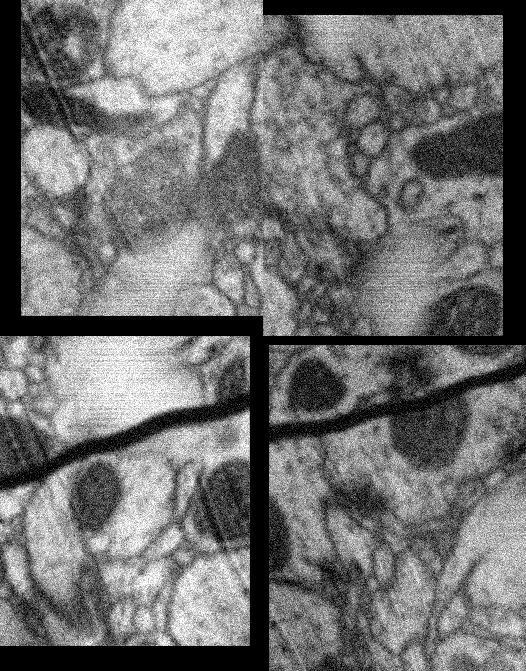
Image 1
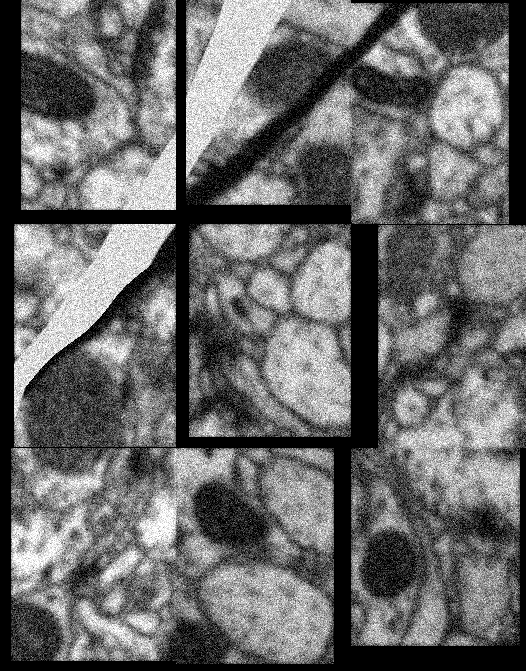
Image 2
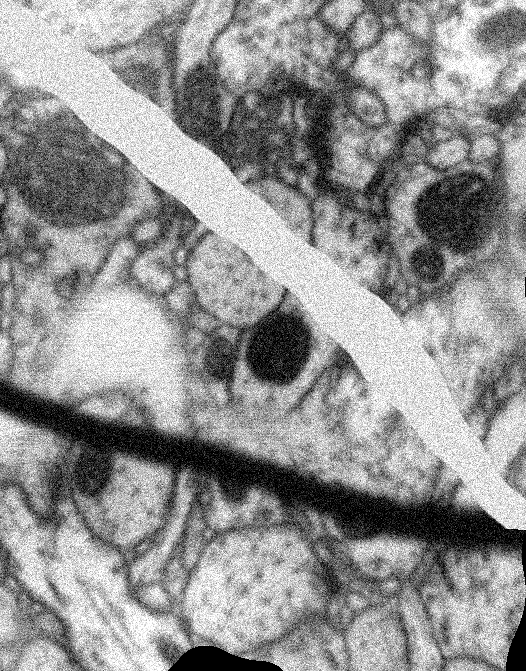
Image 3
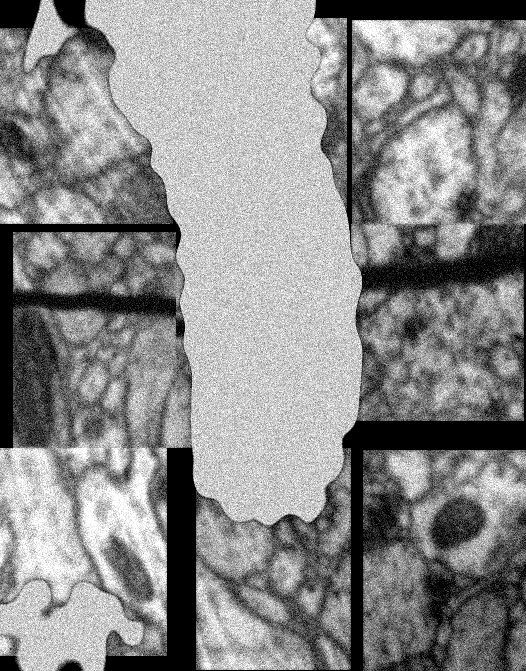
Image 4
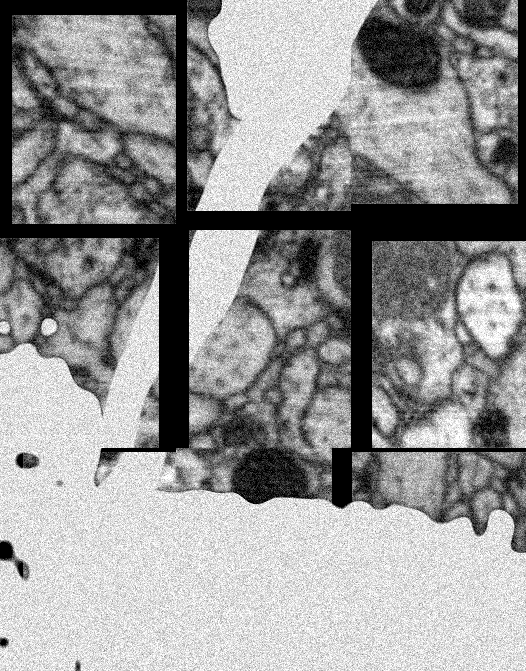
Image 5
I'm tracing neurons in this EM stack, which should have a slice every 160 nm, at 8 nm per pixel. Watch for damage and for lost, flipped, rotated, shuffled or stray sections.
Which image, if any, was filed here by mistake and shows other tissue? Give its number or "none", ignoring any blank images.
none

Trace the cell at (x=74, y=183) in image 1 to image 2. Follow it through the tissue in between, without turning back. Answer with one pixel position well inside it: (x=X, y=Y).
(x=468, y=107)

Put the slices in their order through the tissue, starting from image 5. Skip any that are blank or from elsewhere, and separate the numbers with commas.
5, 4, 3, 1, 2

